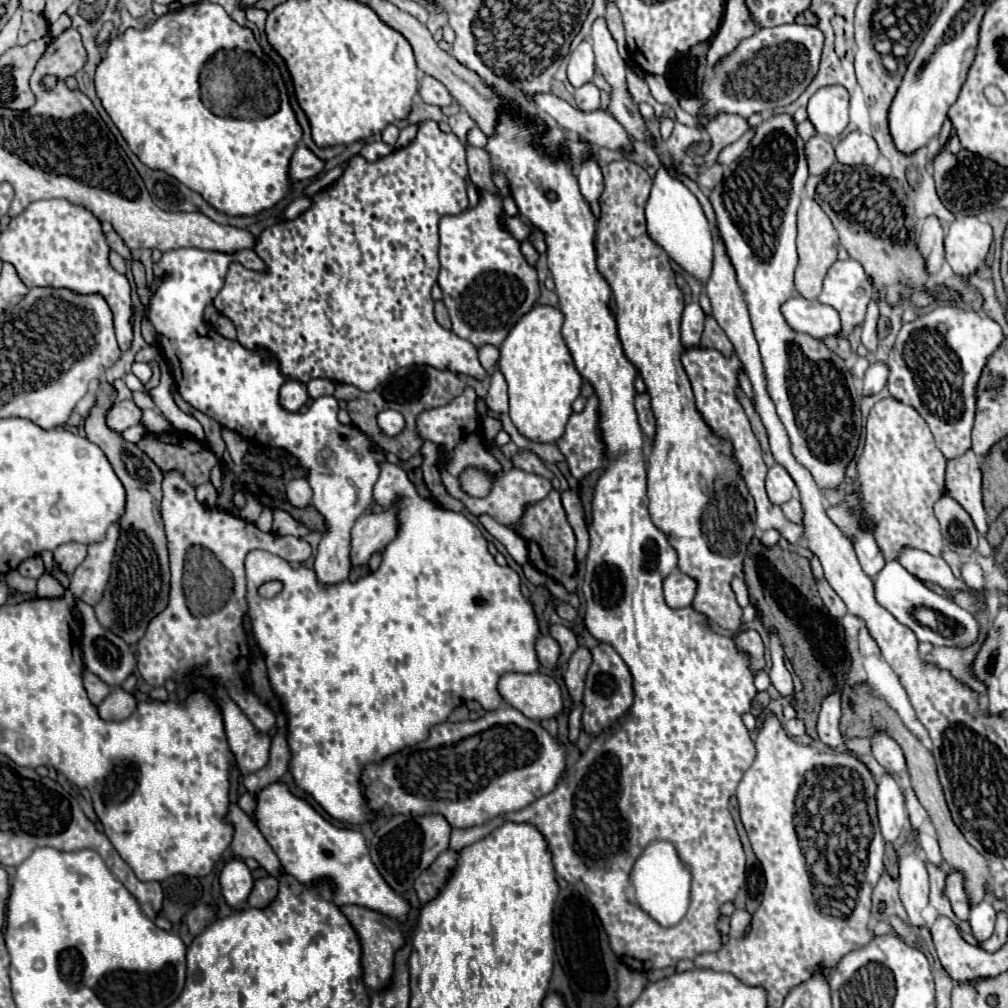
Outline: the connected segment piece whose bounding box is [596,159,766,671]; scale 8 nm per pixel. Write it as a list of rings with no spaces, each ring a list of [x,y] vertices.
[[[622,159],[622,161],[612,161],[608,163],[606,167],[602,167],[602,175],[604,175],[604,193],[600,197],[600,207],[602,207],[602,215],[598,219],[598,237],[596,237],[596,253],[598,253],[598,271],[604,275],[604,279],[608,281],[608,285],[612,287],[612,293],[614,293],[614,301],[616,301],[616,321],[618,321],[618,335],[620,335],[620,341],[622,341],[622,347],[624,347],[624,355],[630,359],[630,363],[638,369],[640,377],[644,379],[646,383],[646,391],[650,395],[650,403],[652,403],[652,413],[656,417],[656,435],[654,435],[654,441],[652,441],[652,453],[648,457],[648,499],[650,499],[650,505],[648,505],[648,511],[650,511],[650,517],[654,521],[654,525],[658,529],[662,529],[666,535],[668,535],[668,541],[670,545],[676,549],[678,553],[678,567],[682,573],[694,577],[698,581],[698,593],[694,597],[694,603],[692,607],[700,613],[704,613],[710,621],[714,621],[716,625],[720,625],[722,629],[742,629],[742,633],[738,635],[736,639],[736,645],[746,651],[750,655],[750,661],[752,661],[752,671],[758,671],[762,667],[766,667],[764,663],[764,645],[762,645],[762,639],[756,631],[748,631],[742,627],[740,623],[740,615],[742,615],[742,609],[738,607],[736,603],[736,597],[730,589],[730,581],[732,577],[736,577],[740,571],[742,571],[742,561],[744,561],[744,555],[748,551],[748,545],[750,541],[754,539],[754,533],[756,533],[756,511],[754,511],[754,499],[750,499],[750,491],[742,479],[742,475],[738,475],[738,459],[734,459],[734,445],[728,441],[728,439],[722,439],[718,435],[714,435],[714,431],[710,431],[708,423],[702,419],[700,411],[696,409],[696,403],[694,403],[694,393],[692,393],[692,385],[690,385],[690,379],[682,367],[682,353],[684,353],[684,347],[680,343],[680,317],[682,317],[682,311],[684,311],[684,295],[682,291],[676,287],[676,281],[674,281],[674,271],[672,271],[672,265],[670,265],[670,257],[648,237],[646,233],[646,219],[644,219],[644,205],[646,205],[646,199],[648,199],[648,193],[650,193],[650,187],[652,187],[652,177],[648,175],[648,171],[644,167],[640,167],[638,163],[634,161],[628,161],[628,159]]]

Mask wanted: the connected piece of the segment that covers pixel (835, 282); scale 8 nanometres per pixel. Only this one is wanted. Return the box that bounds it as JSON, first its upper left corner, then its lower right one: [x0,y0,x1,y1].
[818,259,872,337]

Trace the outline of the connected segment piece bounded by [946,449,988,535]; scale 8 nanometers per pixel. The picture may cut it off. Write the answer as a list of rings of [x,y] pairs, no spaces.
[[[966,451],[958,459],[950,459],[946,467],[946,493],[956,499],[972,517],[976,529],[986,535],[986,513],[982,509],[982,491],[980,491],[982,475],[980,461],[974,451]]]

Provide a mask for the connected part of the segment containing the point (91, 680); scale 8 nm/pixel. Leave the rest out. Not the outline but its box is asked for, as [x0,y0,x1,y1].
[84,671,110,705]

